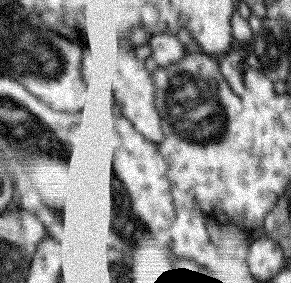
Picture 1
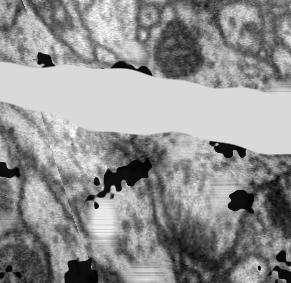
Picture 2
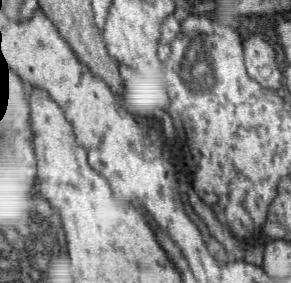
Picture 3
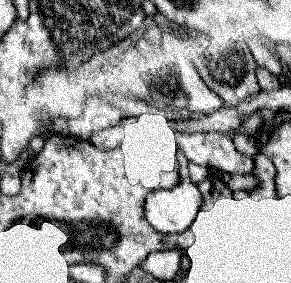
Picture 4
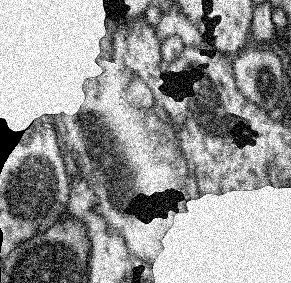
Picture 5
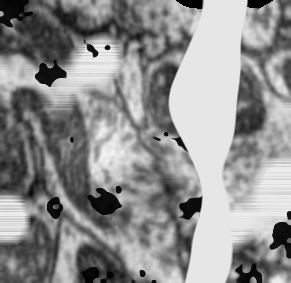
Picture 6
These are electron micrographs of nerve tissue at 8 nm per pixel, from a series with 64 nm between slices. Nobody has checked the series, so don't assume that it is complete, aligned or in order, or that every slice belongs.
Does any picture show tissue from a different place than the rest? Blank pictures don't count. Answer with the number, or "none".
4

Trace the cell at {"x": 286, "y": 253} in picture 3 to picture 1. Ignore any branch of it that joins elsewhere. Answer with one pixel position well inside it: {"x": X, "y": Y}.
{"x": 265, "y": 259}

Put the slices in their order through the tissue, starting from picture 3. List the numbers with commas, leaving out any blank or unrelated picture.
3, 2, 5, 6, 1

